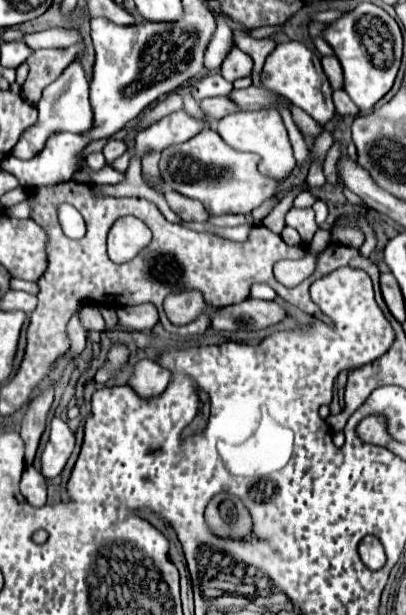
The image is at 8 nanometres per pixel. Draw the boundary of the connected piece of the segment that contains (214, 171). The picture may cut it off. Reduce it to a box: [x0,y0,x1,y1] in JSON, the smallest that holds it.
[159,130,279,216]

